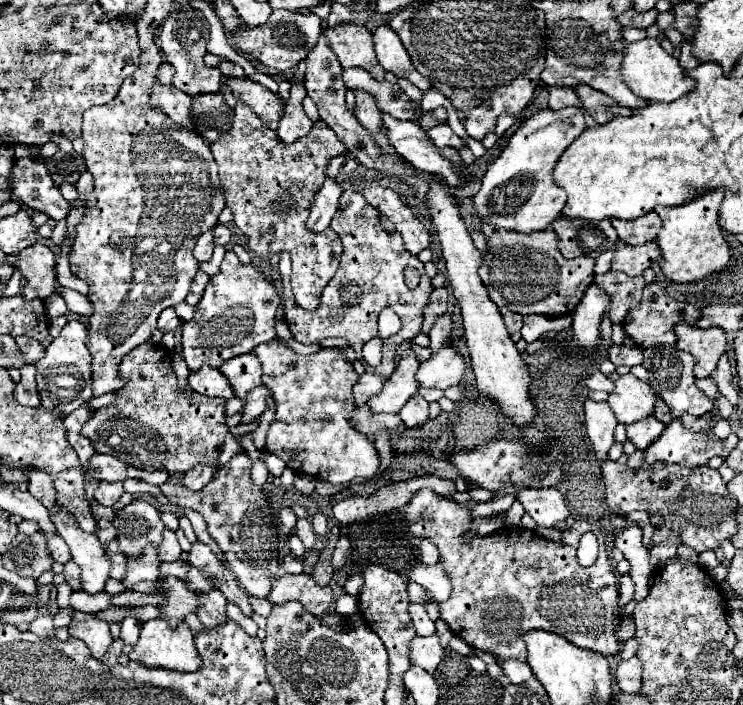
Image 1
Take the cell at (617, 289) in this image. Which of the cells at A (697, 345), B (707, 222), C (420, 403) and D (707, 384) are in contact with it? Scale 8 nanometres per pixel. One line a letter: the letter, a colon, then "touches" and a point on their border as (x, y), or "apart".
A: apart
B: apart
C: apart
D: apart

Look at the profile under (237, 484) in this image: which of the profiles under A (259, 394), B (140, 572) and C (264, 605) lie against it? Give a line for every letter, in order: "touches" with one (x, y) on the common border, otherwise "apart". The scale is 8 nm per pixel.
A: apart
B: apart
C: touches (259, 596)

